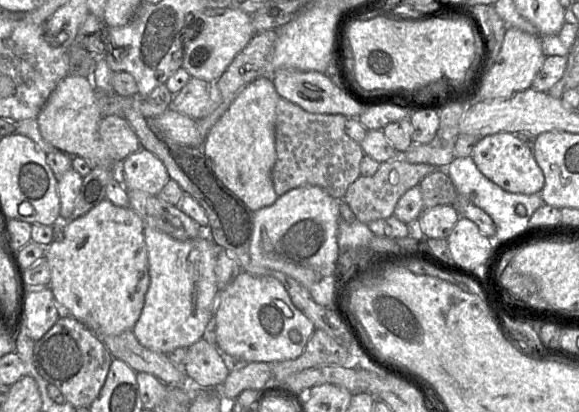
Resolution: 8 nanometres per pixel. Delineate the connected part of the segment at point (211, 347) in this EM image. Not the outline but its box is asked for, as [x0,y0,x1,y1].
[183,339,241,387]

